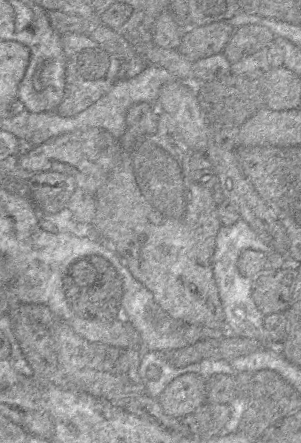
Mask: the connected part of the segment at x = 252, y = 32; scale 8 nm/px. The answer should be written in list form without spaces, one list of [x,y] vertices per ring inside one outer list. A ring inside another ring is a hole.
[[[245,25],[235,29],[223,50],[223,54],[231,63],[236,63],[257,51],[267,48],[274,42],[272,32],[259,25]]]

